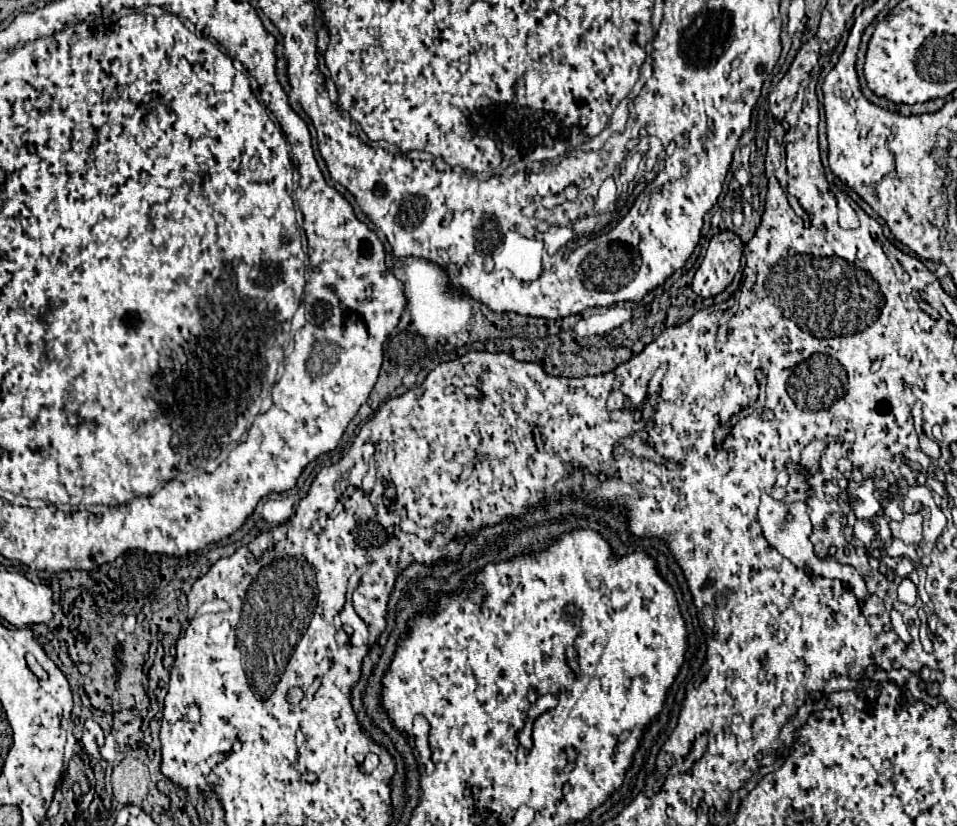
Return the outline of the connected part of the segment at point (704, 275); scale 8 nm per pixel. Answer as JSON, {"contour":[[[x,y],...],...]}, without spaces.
{"contour":[[[722,231],[710,239],[702,265],[698,267],[692,291],[698,297],[716,297],[734,279],[742,259],[742,241],[732,231]]]}

